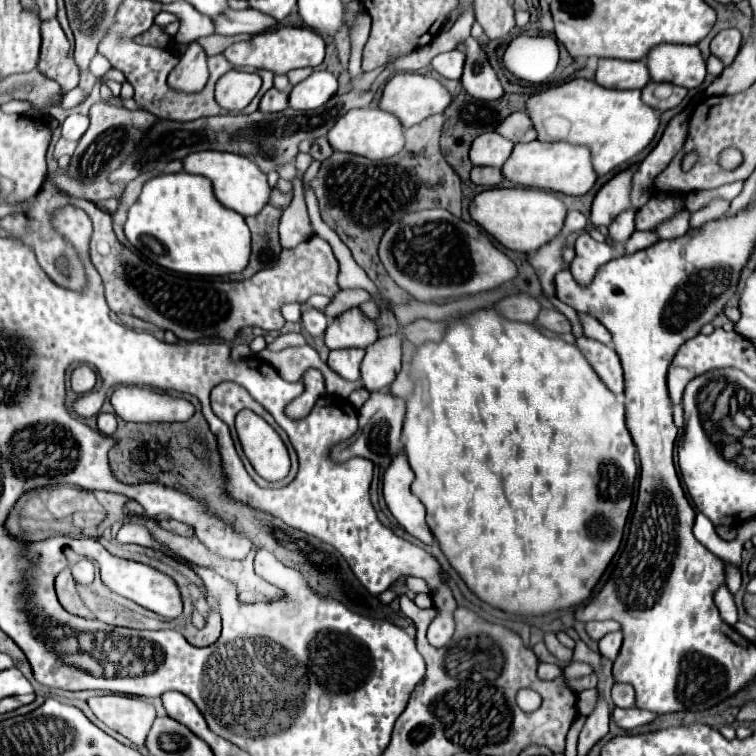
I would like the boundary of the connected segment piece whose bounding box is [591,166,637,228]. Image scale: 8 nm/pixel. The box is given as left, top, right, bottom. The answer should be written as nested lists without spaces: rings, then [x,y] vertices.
[[[637,166],[621,170],[597,192],[593,200],[593,210],[591,210],[591,224],[595,228],[609,226],[619,212],[629,208],[631,180],[635,172],[637,172]]]

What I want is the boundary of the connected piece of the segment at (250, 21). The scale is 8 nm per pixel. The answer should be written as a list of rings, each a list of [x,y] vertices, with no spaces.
[[[227,10],[223,12],[223,16],[215,16],[213,20],[213,26],[215,26],[215,32],[221,34],[221,36],[233,36],[233,34],[259,34],[259,32],[265,32],[269,30],[271,26],[275,26],[277,22],[259,12],[259,10]]]

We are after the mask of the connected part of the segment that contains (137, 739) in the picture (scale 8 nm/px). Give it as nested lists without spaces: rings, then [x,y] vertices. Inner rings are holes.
[[[107,694],[89,698],[93,714],[111,730],[123,734],[135,746],[145,744],[145,736],[155,720],[155,708],[145,698]]]

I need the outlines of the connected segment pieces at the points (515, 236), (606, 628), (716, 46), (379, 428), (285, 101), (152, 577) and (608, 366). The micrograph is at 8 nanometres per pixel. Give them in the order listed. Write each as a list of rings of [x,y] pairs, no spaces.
[[[491,188],[477,194],[469,204],[471,218],[491,234],[501,246],[515,250],[515,252],[535,252],[549,240],[553,240],[567,216],[565,204],[555,198],[553,192],[539,190],[539,188]]]
[[[605,620],[605,622],[587,622],[587,634],[593,640],[601,640],[605,634],[609,632],[617,632],[621,626],[613,620]]]
[[[731,28],[731,30],[721,30],[713,40],[711,40],[711,52],[715,56],[719,56],[723,60],[725,66],[729,66],[735,58],[735,54],[739,52],[739,44],[741,44],[741,34],[739,30]]]
[[[369,392],[367,402],[359,408],[359,432],[357,436],[341,450],[341,444],[331,448],[329,456],[335,462],[345,462],[353,456],[363,456],[377,466],[389,466],[389,462],[401,450],[401,426],[405,418],[405,402],[389,392]]]
[[[271,88],[267,94],[263,94],[259,102],[259,112],[281,112],[289,106],[289,98],[285,92],[279,92],[277,88]]]
[[[87,540],[87,546],[89,546],[89,556],[93,556],[99,564],[99,572],[101,572],[103,582],[111,590],[115,590],[117,594],[123,594],[125,598],[131,598],[131,596],[139,594],[139,606],[143,606],[151,612],[157,612],[161,616],[171,617],[171,619],[181,616],[183,606],[181,606],[179,586],[167,574],[163,574],[163,572],[159,572],[159,570],[155,570],[147,564],[113,556],[113,554],[105,552],[103,546],[97,540]]]
[[[587,336],[577,338],[577,348],[583,352],[591,368],[599,374],[601,382],[613,392],[623,394],[623,368],[617,352],[611,346],[605,346],[597,340],[591,340]]]

